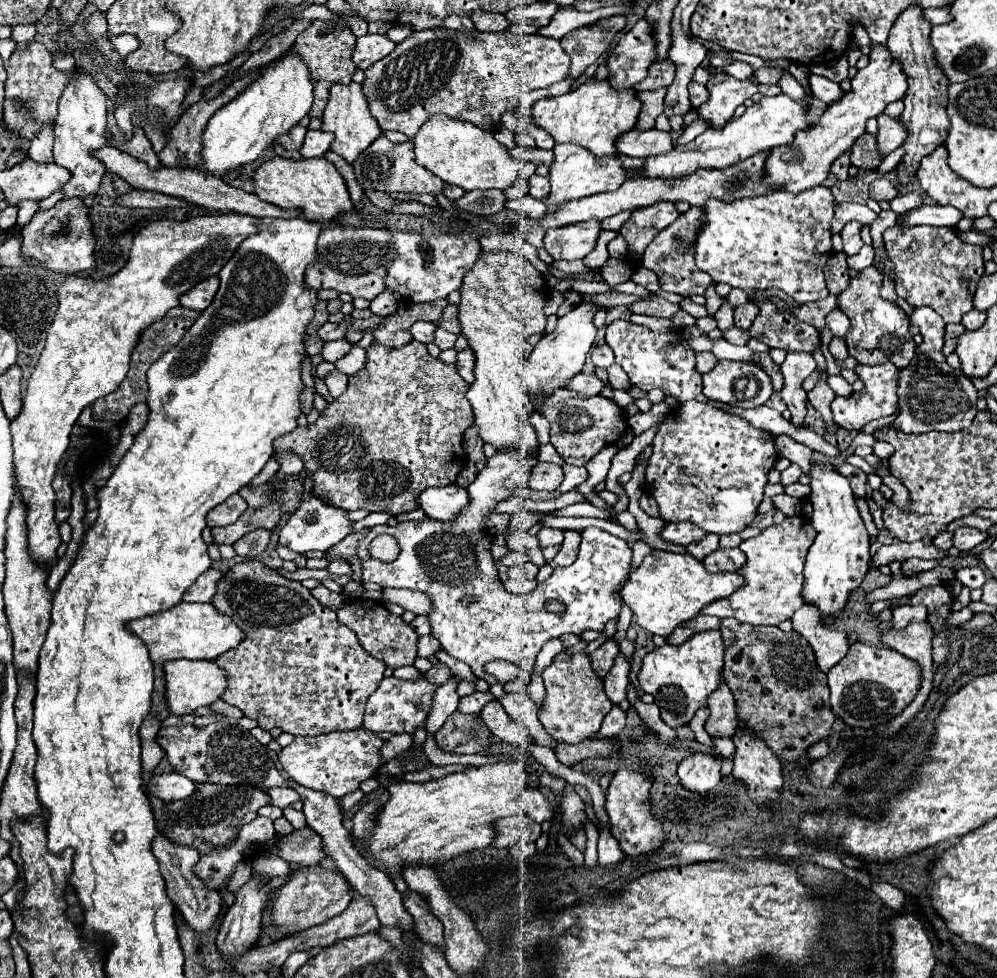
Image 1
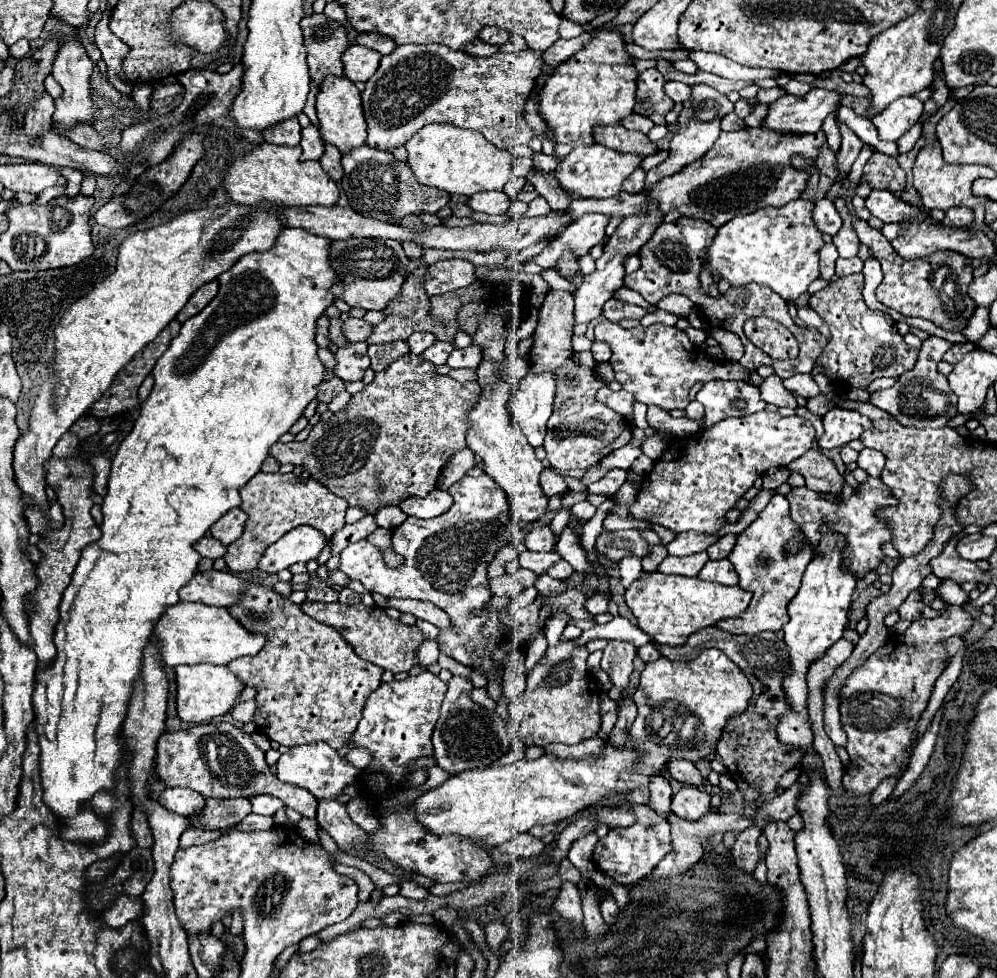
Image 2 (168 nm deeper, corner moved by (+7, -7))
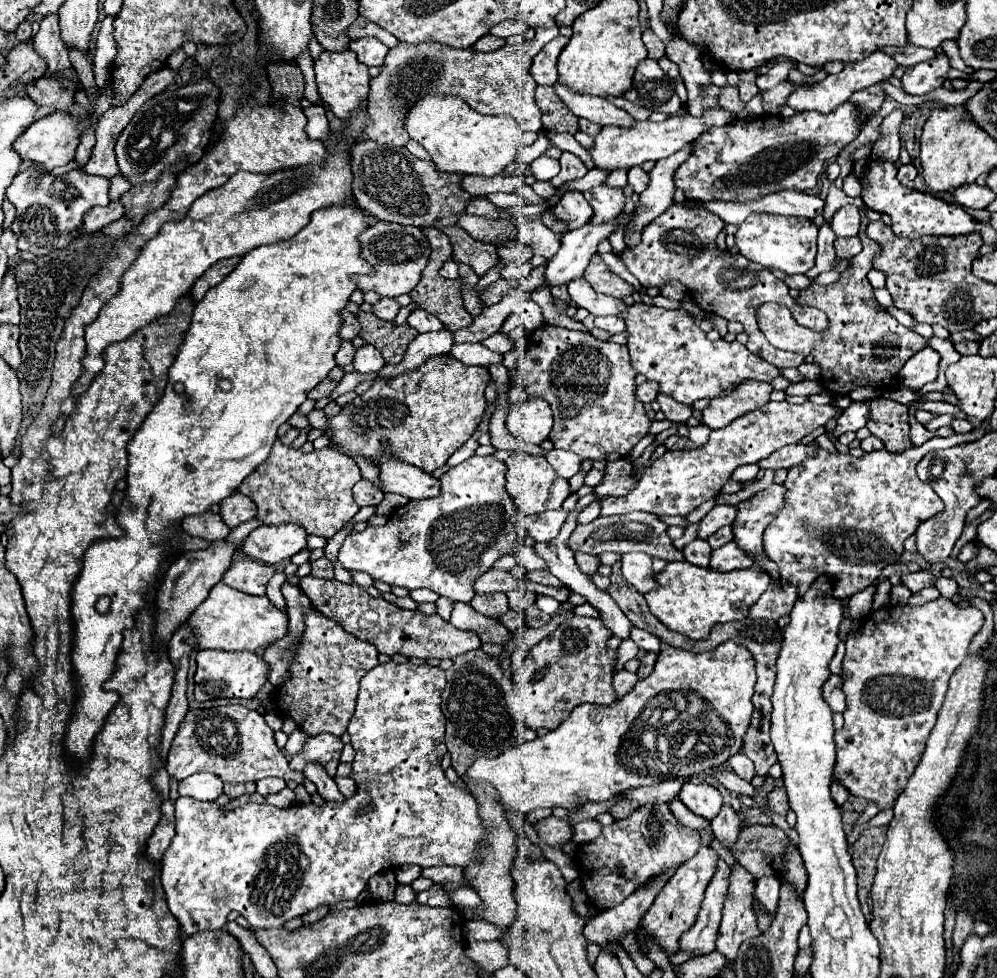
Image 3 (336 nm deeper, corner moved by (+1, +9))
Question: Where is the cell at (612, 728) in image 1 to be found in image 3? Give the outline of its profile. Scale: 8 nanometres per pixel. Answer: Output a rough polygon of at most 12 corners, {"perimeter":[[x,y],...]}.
{"perimeter":[[620,670],[614,676],[618,696],[628,694],[638,682],[636,672]]}

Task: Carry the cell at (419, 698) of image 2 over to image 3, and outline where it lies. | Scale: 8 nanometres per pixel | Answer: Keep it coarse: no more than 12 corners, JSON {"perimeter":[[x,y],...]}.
{"perimeter":[[446,674],[360,680],[344,802],[176,800],[184,934],[252,930],[404,864],[466,866]]}

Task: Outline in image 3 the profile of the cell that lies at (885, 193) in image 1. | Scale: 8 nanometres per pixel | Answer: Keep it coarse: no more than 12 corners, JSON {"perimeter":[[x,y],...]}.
{"perimeter":[[870,158],[862,202],[896,236],[976,230],[960,206],[902,186],[896,164]]}

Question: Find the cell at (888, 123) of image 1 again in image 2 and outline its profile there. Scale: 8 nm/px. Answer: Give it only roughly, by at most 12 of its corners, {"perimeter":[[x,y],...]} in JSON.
{"perimeter":[[912,96],[894,100],[872,124],[880,140],[898,142],[924,104]]}

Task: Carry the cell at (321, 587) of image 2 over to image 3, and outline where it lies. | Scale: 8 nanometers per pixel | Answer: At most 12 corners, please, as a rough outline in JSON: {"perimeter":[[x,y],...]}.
{"perimeter":[[328,558],[310,562],[312,576],[334,578]]}

